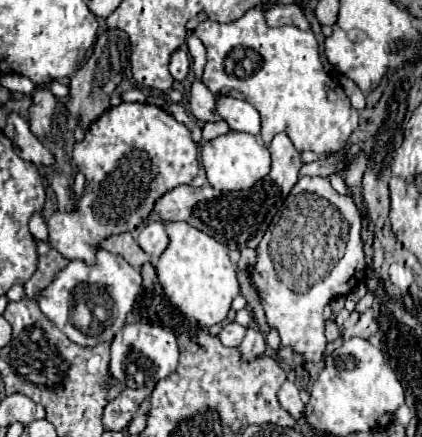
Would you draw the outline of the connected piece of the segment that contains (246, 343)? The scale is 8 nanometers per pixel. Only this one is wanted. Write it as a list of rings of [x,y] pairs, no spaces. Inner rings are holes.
[[[248,325],[246,327],[246,337],[240,345],[240,351],[242,351],[242,357],[244,359],[256,359],[258,355],[262,355],[266,349],[266,339],[264,339],[264,333],[256,327],[256,325]]]

